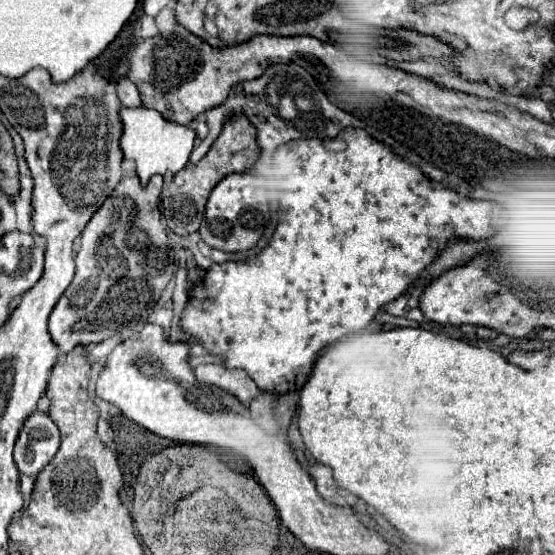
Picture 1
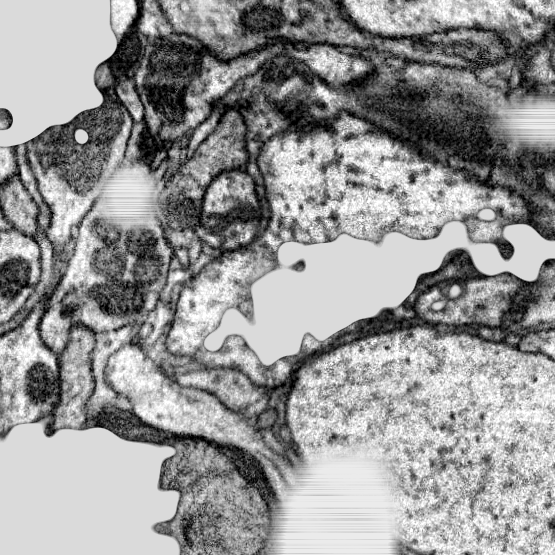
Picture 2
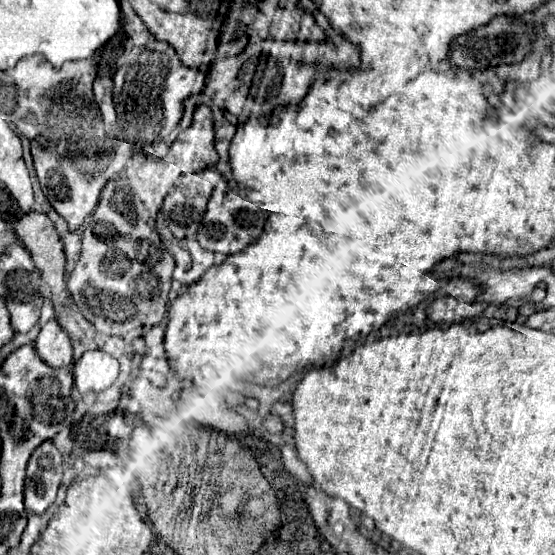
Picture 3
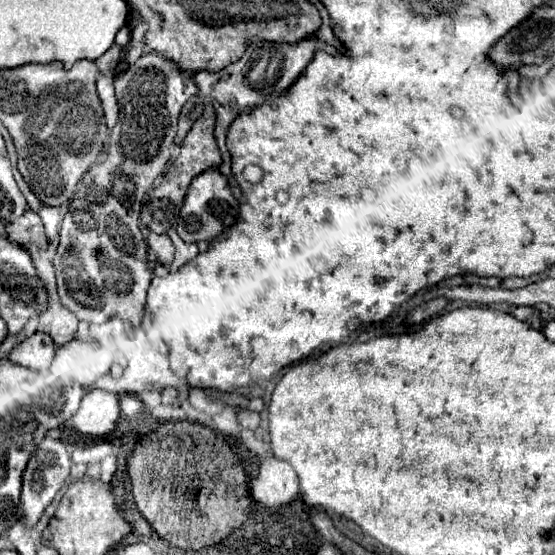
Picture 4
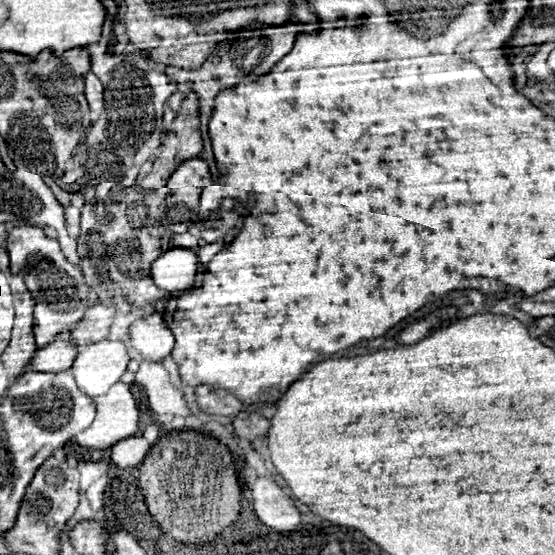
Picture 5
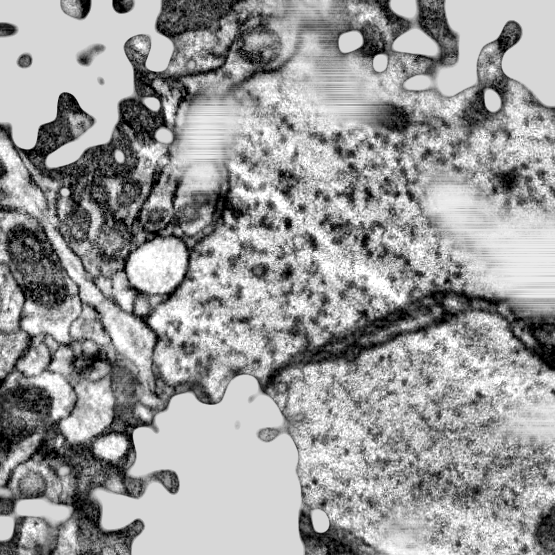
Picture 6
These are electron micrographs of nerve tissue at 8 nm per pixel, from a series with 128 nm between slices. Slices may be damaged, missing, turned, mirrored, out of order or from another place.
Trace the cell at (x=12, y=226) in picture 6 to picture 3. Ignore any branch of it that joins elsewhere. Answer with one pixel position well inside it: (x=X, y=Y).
(x=15, y=277)

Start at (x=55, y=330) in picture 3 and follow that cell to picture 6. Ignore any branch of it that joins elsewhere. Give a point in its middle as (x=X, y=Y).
(x=35, y=362)

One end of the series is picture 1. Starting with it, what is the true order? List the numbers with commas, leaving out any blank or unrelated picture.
1, 2, 3, 4, 5, 6

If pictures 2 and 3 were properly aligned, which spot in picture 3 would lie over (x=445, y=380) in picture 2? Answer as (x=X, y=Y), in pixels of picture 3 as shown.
(x=464, y=379)

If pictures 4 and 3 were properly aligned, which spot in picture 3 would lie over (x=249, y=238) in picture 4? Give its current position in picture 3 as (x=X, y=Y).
(x=264, y=243)

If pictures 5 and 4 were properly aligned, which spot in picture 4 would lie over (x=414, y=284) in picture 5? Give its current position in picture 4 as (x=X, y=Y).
(x=404, y=275)

